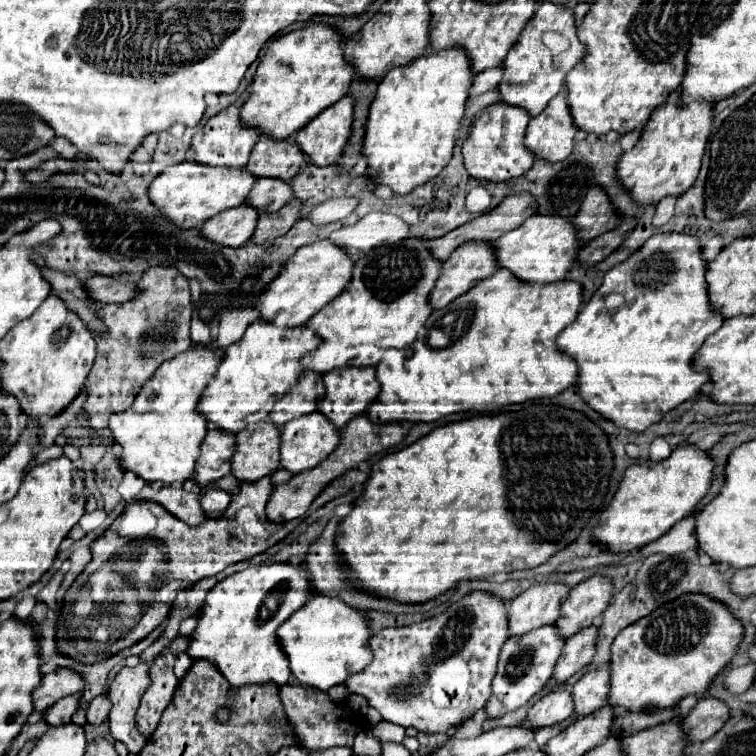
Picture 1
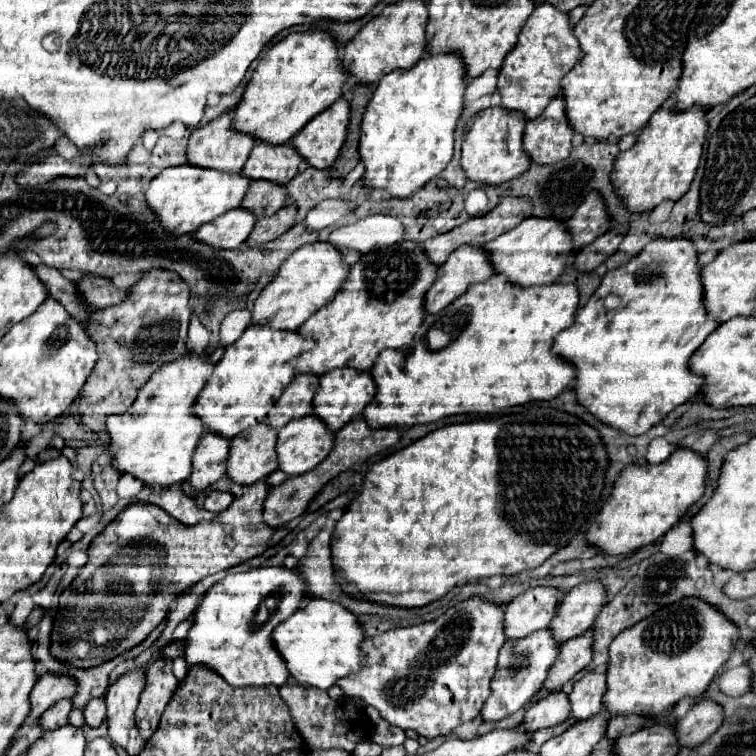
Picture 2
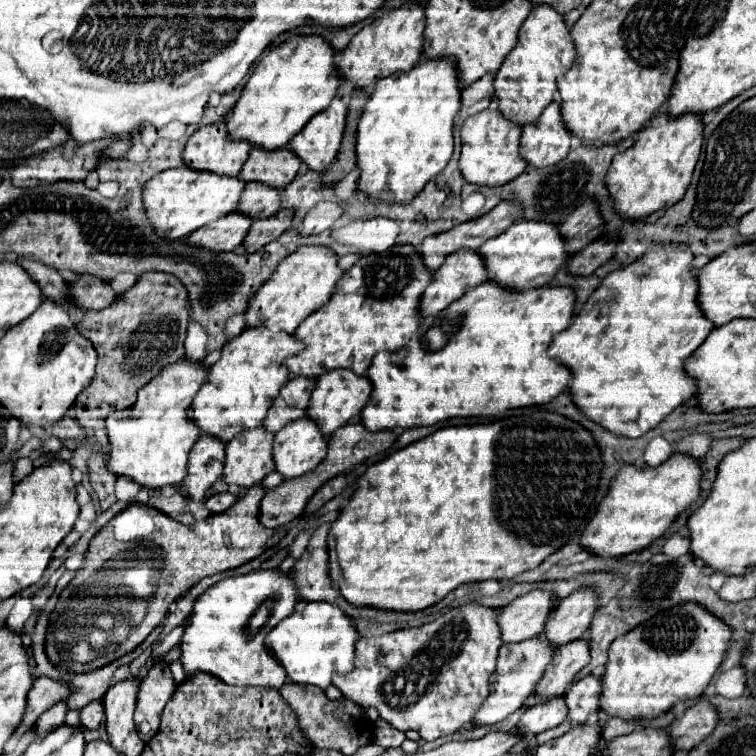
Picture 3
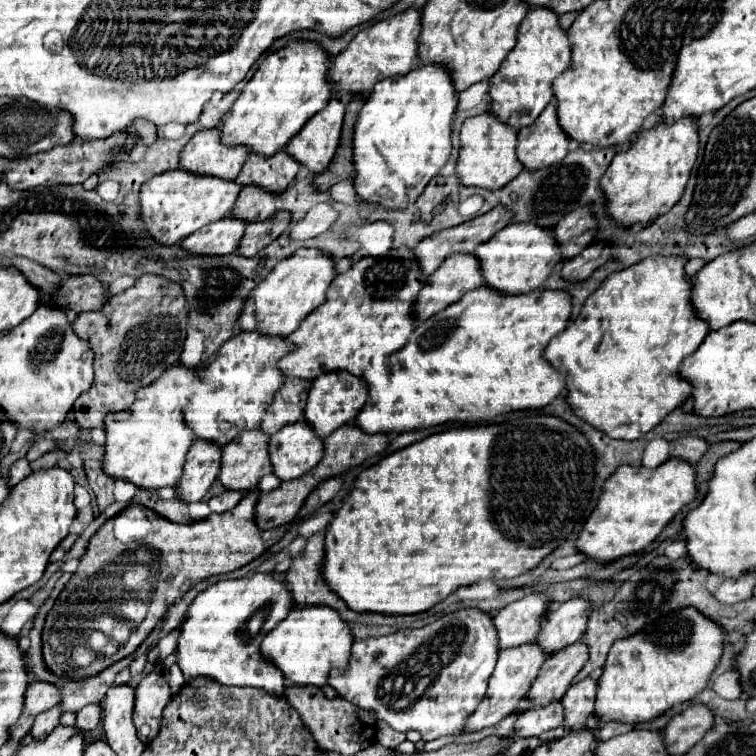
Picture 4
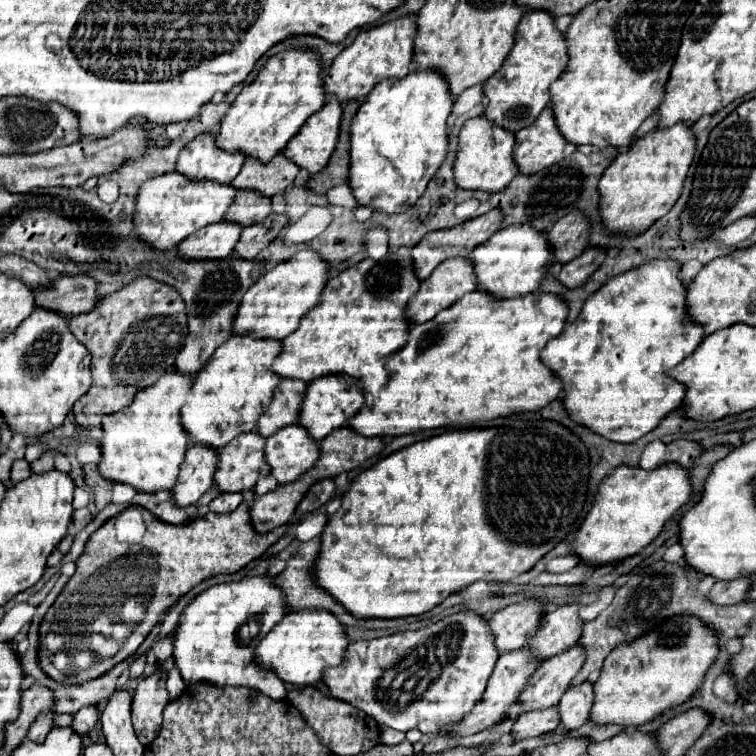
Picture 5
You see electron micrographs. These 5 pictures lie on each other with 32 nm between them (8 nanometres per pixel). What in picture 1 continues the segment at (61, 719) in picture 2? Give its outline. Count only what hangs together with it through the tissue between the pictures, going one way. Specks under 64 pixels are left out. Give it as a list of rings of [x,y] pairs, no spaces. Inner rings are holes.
[[[80,694],[74,696],[66,696],[62,700],[58,700],[54,706],[50,706],[44,714],[44,720],[48,726],[60,726],[60,724],[68,724],[70,716],[74,714],[74,710],[78,710],[78,700]]]

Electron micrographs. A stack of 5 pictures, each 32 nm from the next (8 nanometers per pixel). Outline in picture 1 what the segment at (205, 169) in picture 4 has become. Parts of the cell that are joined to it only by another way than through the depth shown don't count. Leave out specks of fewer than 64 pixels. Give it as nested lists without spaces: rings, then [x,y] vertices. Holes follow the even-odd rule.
[[[242,98],[236,104],[222,110],[220,114],[216,114],[214,118],[210,118],[202,126],[202,130],[192,136],[190,148],[194,150],[194,158],[192,158],[194,162],[208,164],[208,166],[226,166],[226,168],[244,168],[246,166],[250,152],[258,140],[258,132],[256,128],[244,128],[240,124],[240,118],[238,118],[240,106],[242,106]]]

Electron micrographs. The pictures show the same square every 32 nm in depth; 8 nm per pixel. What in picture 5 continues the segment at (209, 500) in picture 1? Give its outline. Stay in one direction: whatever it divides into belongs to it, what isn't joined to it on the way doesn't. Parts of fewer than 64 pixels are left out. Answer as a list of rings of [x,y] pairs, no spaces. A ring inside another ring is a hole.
[[[234,492],[234,494],[220,494],[216,496],[212,502],[210,502],[210,510],[212,512],[218,512],[218,514],[226,514],[226,512],[232,512],[236,510],[244,500],[244,494],[242,492]]]

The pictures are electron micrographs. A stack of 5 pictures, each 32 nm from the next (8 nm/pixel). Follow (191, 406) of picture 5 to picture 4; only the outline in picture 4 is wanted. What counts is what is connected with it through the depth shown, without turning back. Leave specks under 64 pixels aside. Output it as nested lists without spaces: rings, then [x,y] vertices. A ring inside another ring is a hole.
[[[256,332],[234,334],[220,350],[216,360],[200,370],[200,382],[184,408],[184,422],[192,428],[196,440],[214,442],[218,446],[234,440],[242,430],[254,430],[266,408],[272,404],[284,376],[276,368],[280,356],[288,354],[292,344],[282,336],[262,336]]]

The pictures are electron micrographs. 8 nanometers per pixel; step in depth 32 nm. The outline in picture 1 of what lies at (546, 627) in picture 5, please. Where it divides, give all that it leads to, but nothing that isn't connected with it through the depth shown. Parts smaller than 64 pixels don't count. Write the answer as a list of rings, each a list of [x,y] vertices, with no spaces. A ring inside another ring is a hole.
[[[592,576],[586,582],[574,586],[560,608],[560,616],[554,622],[564,638],[574,636],[576,632],[592,626],[596,618],[602,616],[612,598],[612,582],[602,576]]]

